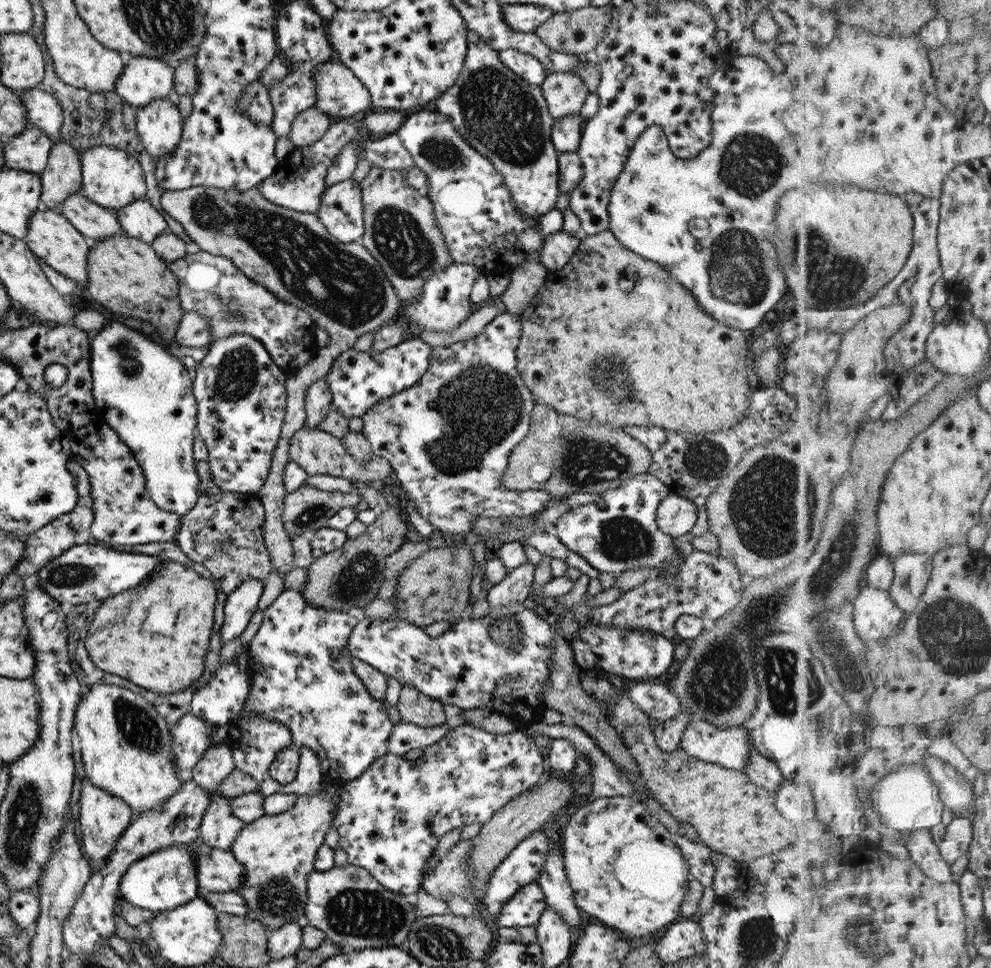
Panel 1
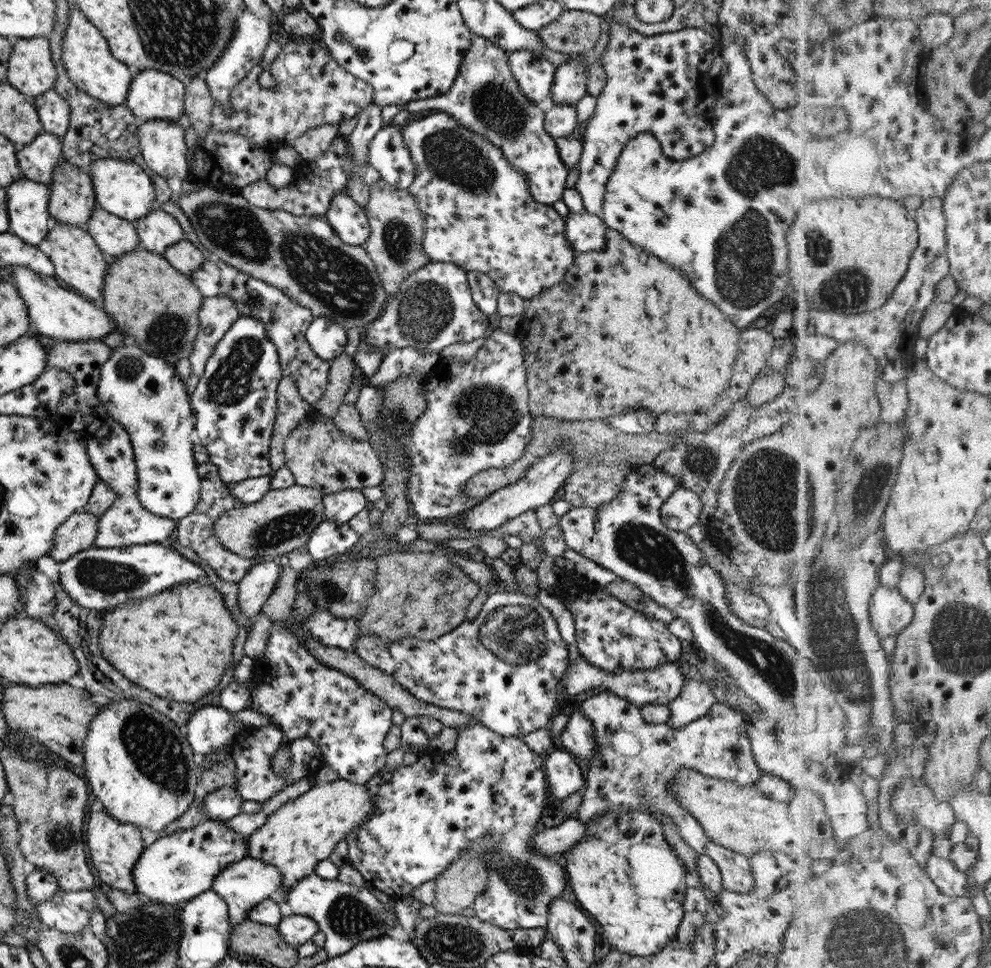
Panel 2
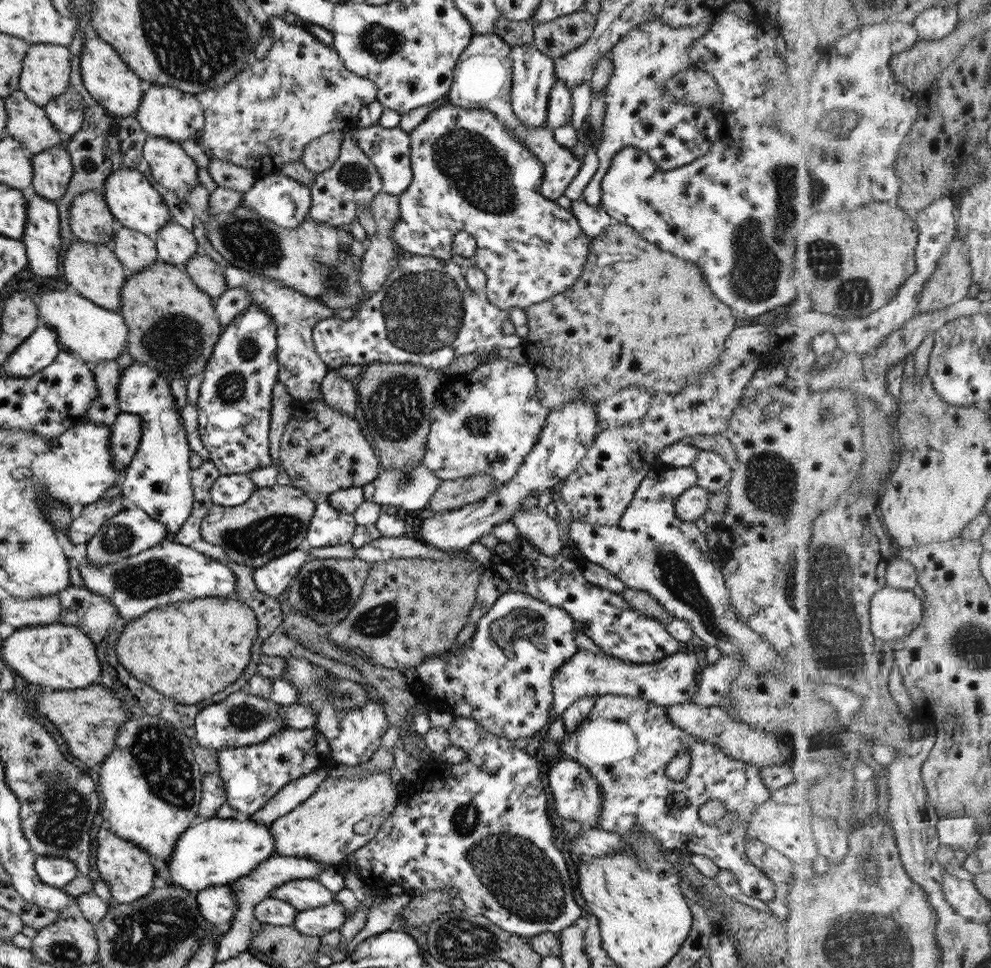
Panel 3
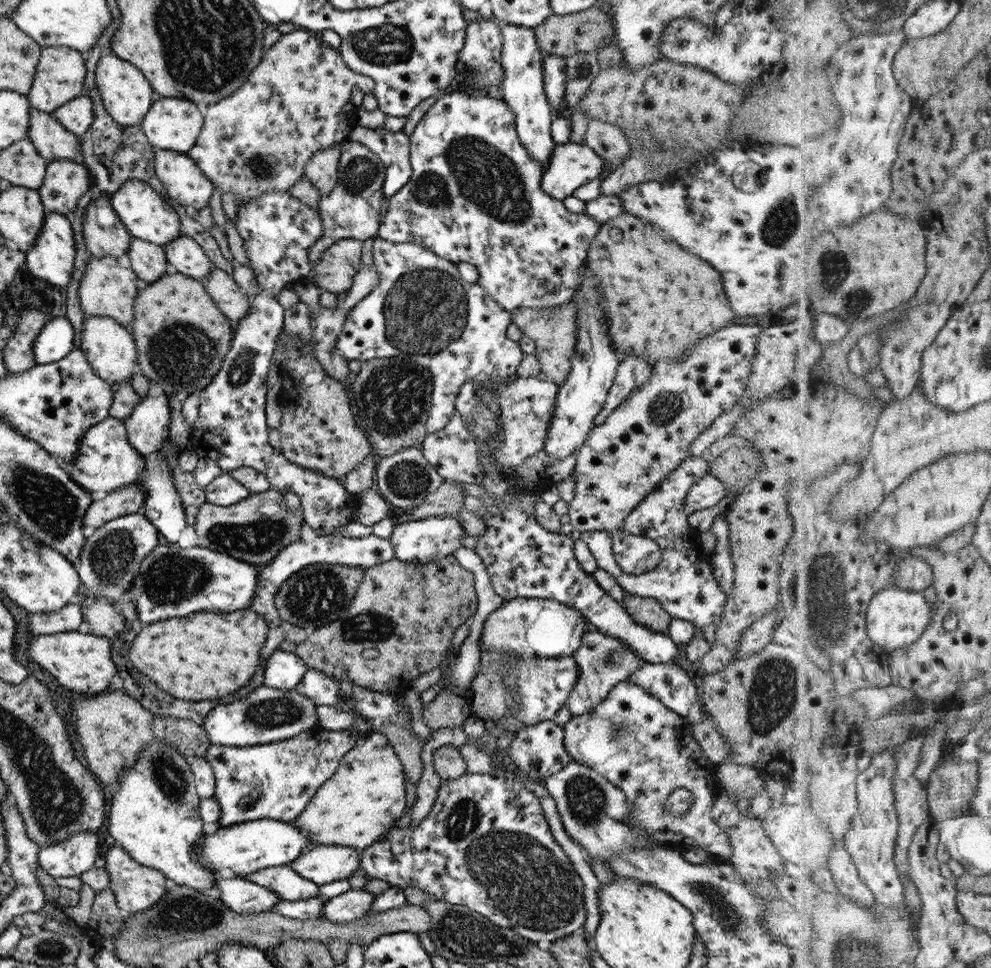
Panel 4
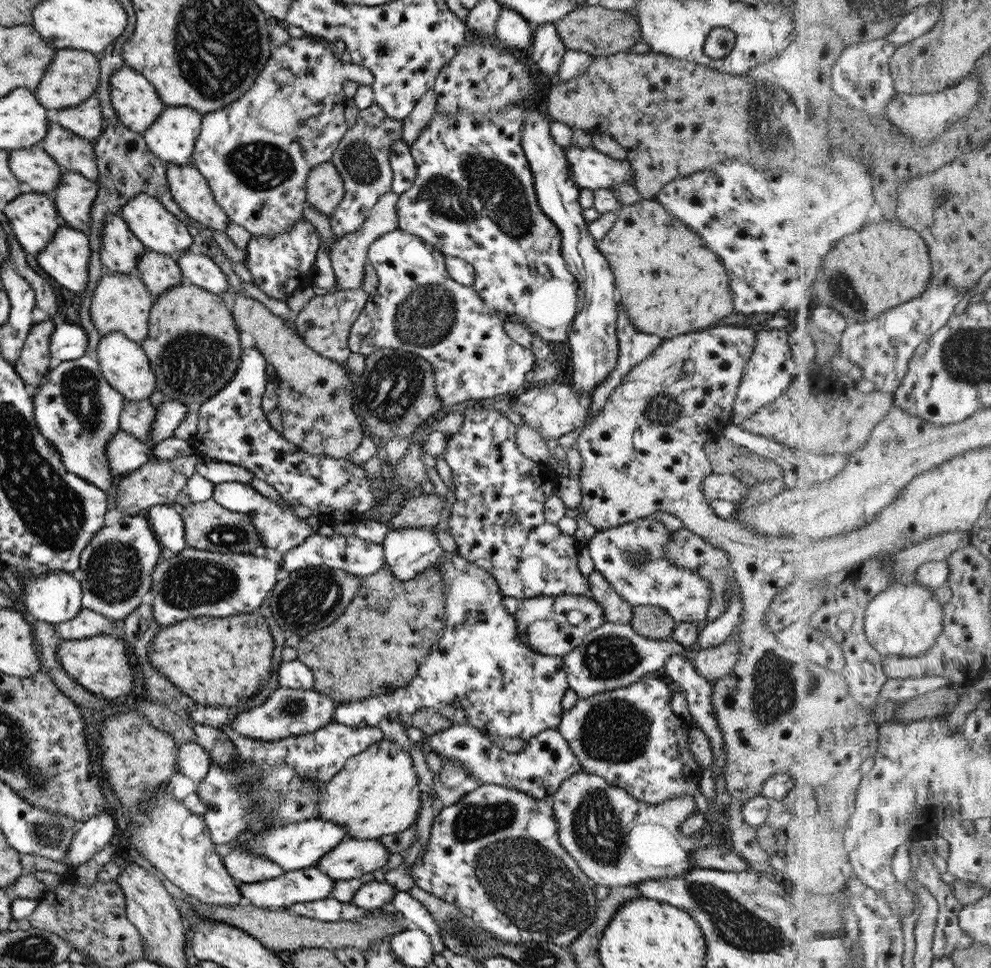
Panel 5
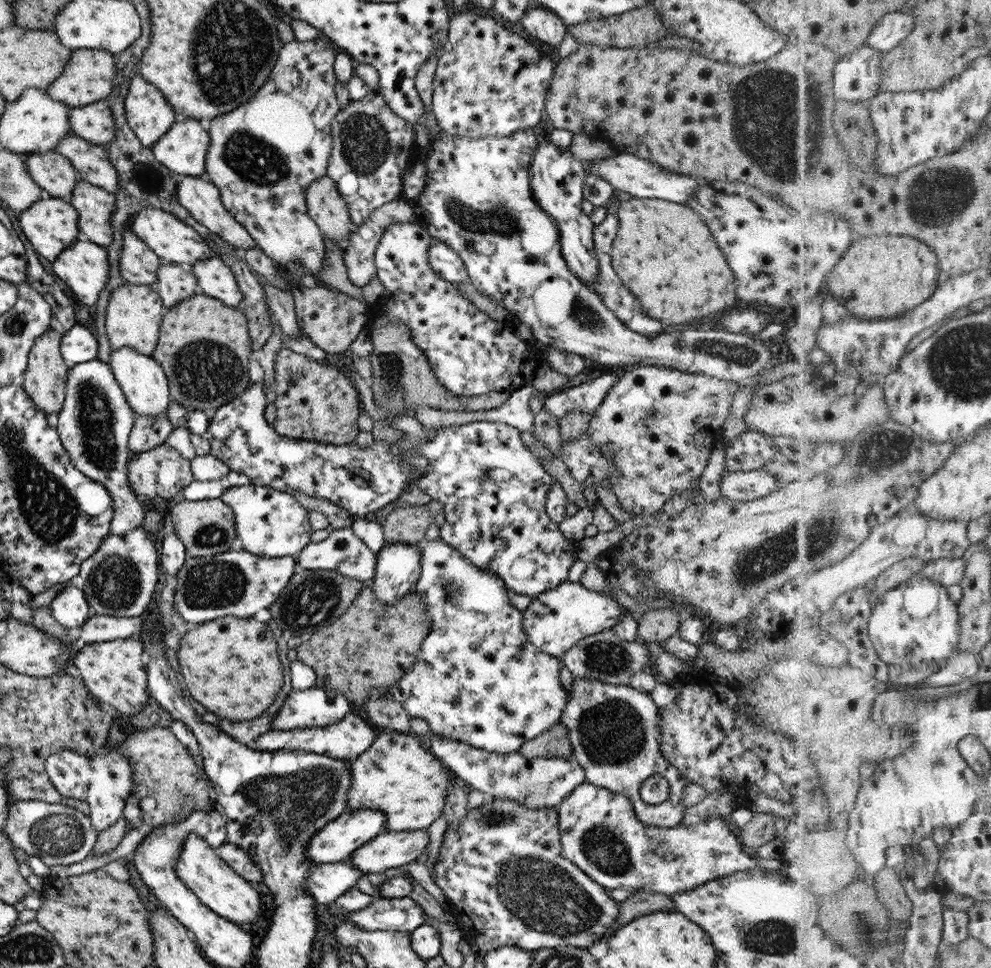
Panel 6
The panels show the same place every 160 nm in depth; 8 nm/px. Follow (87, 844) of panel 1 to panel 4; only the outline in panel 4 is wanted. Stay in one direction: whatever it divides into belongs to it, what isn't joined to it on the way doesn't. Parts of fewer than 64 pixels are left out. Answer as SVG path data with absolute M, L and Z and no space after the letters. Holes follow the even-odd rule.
M121 846L109 847L100 864L108 874L108 887L112 890L114 901L124 916L129 916L152 907L165 894L165 876L158 870L139 864Z

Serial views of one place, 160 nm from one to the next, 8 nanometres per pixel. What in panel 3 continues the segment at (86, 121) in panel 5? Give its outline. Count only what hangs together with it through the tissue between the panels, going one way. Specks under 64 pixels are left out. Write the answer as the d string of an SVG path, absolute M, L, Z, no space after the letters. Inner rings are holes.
M75 91L61 93L43 107L45 117L58 132L71 136L83 123L83 103Z

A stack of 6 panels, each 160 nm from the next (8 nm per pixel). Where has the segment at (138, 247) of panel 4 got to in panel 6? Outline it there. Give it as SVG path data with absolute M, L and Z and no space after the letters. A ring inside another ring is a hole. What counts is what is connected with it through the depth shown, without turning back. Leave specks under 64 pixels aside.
M161 262L156 268L153 287L165 309L199 292L191 268Z

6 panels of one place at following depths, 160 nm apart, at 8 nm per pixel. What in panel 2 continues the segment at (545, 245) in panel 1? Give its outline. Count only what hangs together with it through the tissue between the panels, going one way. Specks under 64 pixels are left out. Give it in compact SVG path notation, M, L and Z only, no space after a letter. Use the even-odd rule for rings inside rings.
M584 210L568 213L564 217L564 235L573 253L601 249L606 230L599 216Z

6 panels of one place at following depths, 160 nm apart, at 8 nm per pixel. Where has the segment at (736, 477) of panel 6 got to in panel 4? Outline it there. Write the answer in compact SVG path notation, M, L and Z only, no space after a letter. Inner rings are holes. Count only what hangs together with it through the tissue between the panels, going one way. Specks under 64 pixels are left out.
M707 474L689 488L684 504L688 513L700 511L717 504L726 493L725 485L719 479Z

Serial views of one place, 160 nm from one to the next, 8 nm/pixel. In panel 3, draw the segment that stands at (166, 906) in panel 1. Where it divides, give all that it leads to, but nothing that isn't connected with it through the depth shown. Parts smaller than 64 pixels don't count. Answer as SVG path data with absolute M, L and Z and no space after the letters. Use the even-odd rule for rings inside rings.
M233 818L199 819L179 834L166 863L157 865L156 876L162 879L164 874L169 874L169 885L196 893L207 886L221 886L245 876L273 854L273 839L268 824L249 819L242 822Z

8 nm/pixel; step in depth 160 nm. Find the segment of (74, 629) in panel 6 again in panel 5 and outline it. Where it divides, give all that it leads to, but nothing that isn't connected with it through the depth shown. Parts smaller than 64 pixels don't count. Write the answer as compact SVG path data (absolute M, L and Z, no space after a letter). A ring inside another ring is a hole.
M57 569L47 571L40 577L21 575L17 570L13 570L13 573L15 573L16 578L19 578L21 581L21 589L23 589L21 602L25 606L24 609L26 610L25 612L27 612L27 617L54 625L61 621L71 620L82 607L80 583L71 577L70 573L58 571Z

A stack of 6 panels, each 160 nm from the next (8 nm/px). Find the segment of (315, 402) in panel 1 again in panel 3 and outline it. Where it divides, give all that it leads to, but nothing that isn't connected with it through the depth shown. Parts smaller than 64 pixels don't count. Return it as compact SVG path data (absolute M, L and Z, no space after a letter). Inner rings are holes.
M228 265L222 269L222 273L227 289L244 286L244 290L246 290L250 296L250 304L260 306L272 318L276 326L275 352L278 366L278 381L284 384L285 390L293 399L305 401L320 398L320 382L323 380L328 368L313 348L311 329L314 324L317 324L317 321L335 316L333 310L330 310L327 306L323 306L316 298L307 298L305 294L301 294L296 290L290 290L288 287L283 287L279 285L278 282L262 279L257 275L250 275L247 271L241 270L240 268Z

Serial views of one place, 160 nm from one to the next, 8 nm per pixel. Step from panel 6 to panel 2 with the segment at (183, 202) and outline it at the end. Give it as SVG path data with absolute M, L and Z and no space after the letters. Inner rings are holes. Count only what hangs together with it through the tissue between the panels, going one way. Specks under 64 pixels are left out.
M147 120L138 126L138 147L142 159L148 168L165 180L171 176L183 180L188 174L183 135L181 126L173 122Z

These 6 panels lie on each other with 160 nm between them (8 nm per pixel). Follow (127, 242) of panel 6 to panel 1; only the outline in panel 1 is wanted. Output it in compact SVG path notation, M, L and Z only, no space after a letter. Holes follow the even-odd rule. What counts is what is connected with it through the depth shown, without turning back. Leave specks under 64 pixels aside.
M54 142L49 149L45 168L38 176L40 178L40 199L45 208L58 212L62 200L71 193L77 193L81 186L80 155L68 142Z

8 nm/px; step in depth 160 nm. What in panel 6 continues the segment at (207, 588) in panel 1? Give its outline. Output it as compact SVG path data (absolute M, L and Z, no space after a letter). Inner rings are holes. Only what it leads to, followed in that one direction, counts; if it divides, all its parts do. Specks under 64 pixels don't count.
M220 616L190 627L179 638L175 658L189 696L211 714L228 721L244 721L258 717L275 700L282 685L282 666L277 659L276 642L267 623L249 618Z

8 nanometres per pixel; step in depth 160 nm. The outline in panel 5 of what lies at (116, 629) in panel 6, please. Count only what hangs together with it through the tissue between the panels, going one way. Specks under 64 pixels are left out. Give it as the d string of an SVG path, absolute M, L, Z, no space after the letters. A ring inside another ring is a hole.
M81 607L71 620L54 624L56 635L65 640L79 640L95 635L113 635L112 619Z

